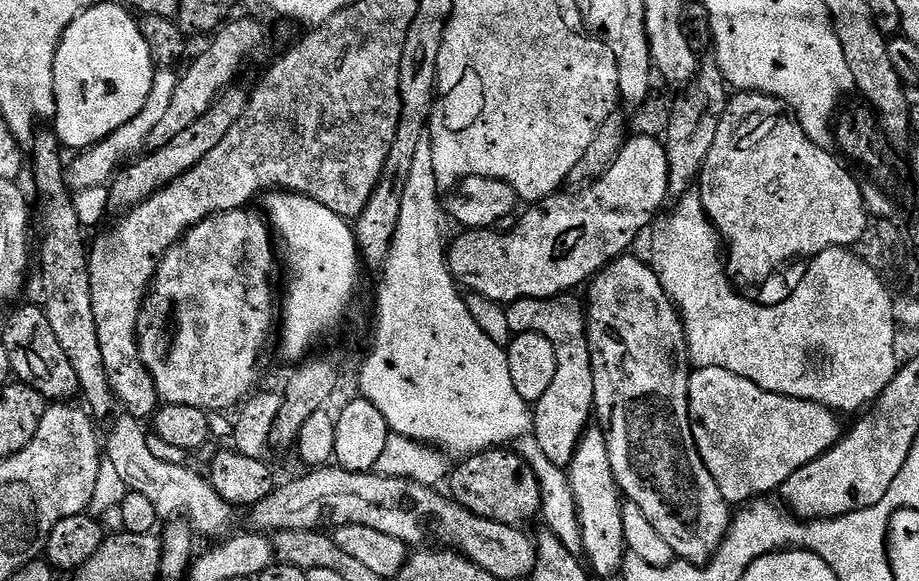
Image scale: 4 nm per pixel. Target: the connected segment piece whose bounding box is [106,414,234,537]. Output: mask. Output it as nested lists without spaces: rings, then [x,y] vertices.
[[[120,414],[111,421],[112,433],[108,436],[107,463],[118,470],[122,482],[129,492],[137,492],[147,497],[160,518],[183,518],[192,525],[197,533],[204,536],[223,537],[232,524],[233,505],[226,503],[214,490],[207,475],[198,473],[192,466],[170,466],[170,462],[161,462],[150,454],[149,433],[144,432],[145,425],[130,415]]]

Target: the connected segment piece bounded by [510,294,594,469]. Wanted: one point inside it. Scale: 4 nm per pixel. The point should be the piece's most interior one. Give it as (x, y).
(561, 417)

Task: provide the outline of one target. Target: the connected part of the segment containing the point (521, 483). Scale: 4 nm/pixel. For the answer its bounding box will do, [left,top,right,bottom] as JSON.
[450,446,544,526]

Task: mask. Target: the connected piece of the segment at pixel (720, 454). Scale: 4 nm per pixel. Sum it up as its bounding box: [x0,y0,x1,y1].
[688,368,842,506]

